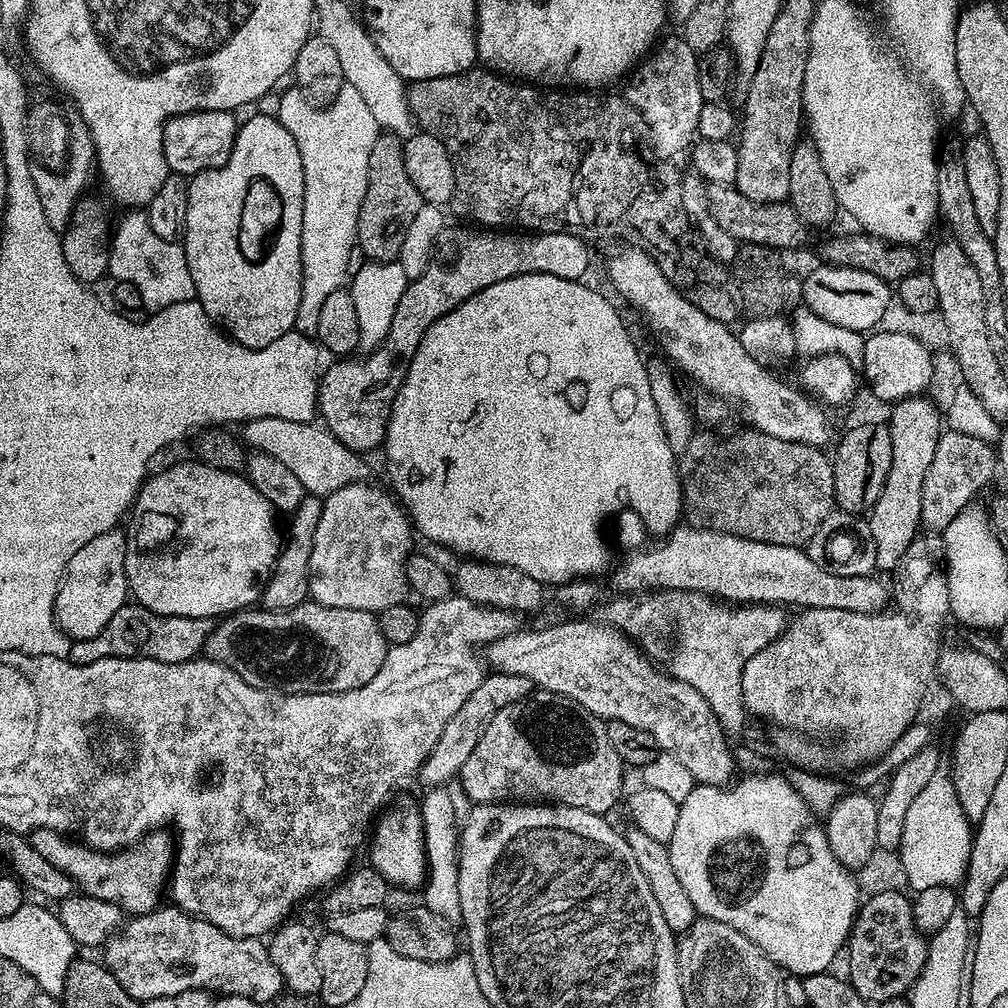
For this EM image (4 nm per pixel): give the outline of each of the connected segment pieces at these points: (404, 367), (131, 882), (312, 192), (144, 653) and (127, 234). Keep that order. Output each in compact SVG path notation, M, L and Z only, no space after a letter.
M445 226L438 234L436 248L432 252L426 270L417 280L409 280L398 310L394 310L394 322L386 338L367 353L365 360L340 358L323 369L320 378L318 412L329 432L352 452L368 454L371 448L379 449L388 432L388 419L395 390L408 373L408 363L414 358L426 330L438 318L450 314L462 302L474 294L494 286L494 282L506 282L506 278L518 278L522 274L554 274L558 278L583 281L588 272L589 245L579 236L566 232L534 232L525 230L485 230L480 226Z
M37 828L30 839L34 850L66 873L83 895L114 902L125 913L139 914L161 907L160 891L163 888L165 891L174 859L174 840L166 833L164 830L149 832L139 844L118 852L98 852L83 842L45 828Z
M340 85L336 99L323 106L309 100L299 88L281 91L278 118L298 142L304 167L304 205L302 206L302 302L298 302L295 331L311 337L318 330L318 314L329 294L345 287L350 276L348 263L352 248L357 247L356 227L362 198L366 198L366 182L370 166L370 150L382 129L374 122L374 114L362 102L362 94L354 86Z
M126 602L102 626L102 631L94 634L94 638L82 638L71 641L67 659L73 664L89 664L102 658L130 658L141 660L150 658L154 662L186 662L195 660L203 653L206 638L212 633L213 621L209 618L186 618L185 616L167 616L151 612L135 602Z
M128 210L110 236L108 246L107 275L113 281L131 282L142 294L144 308L149 313L161 312L166 306L196 299L194 278L190 278L190 266L186 262L183 247L175 240L160 238L151 229L148 213L144 210Z

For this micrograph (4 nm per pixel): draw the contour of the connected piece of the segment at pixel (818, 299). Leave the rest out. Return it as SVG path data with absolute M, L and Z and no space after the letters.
M819 267L808 277L803 277L802 304L834 326L846 327L861 334L871 333L879 325L876 323L887 314L888 303L893 303L894 292L889 281L853 268Z

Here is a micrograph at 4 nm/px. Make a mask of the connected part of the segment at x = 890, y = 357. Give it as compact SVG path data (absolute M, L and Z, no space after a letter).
M876 330L865 339L862 376L868 379L872 392L880 400L895 402L921 395L932 380L932 356L920 340L908 332L880 332Z

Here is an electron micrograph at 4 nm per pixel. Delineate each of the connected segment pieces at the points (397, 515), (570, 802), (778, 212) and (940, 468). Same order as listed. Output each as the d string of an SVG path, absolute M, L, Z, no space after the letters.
M361 482L342 486L334 490L334 494L323 497L324 505L322 506L322 518L318 518L318 530L314 530L314 554L310 554L310 570L308 571L308 594L311 603L321 604L322 606L334 606L338 610L366 610L379 614L386 610L386 606L405 603L409 595L408 587L408 557L413 555L412 536L414 537L414 525L408 518L408 513L387 491L383 492L380 488L375 488L372 482Z
M536 690L531 696L510 702L510 706L502 706L502 710L490 718L474 750L470 750L466 766L462 766L458 784L464 787L473 805L547 802L608 814L620 800L620 791L624 788L624 771L626 765L618 758L618 750L614 750L610 734L606 734L605 721L590 714L590 710L578 706L578 702L560 696L557 692Z
M708 184L708 205L714 222L737 242L761 244L773 250L796 248L807 238L809 229L799 214L787 202L763 204L751 201L731 184Z
M949 430L941 431L938 446L934 449L934 462L926 470L926 482L922 482L921 525L929 533L943 533L954 518L973 503L972 495L984 488L998 472L996 449L991 443Z

